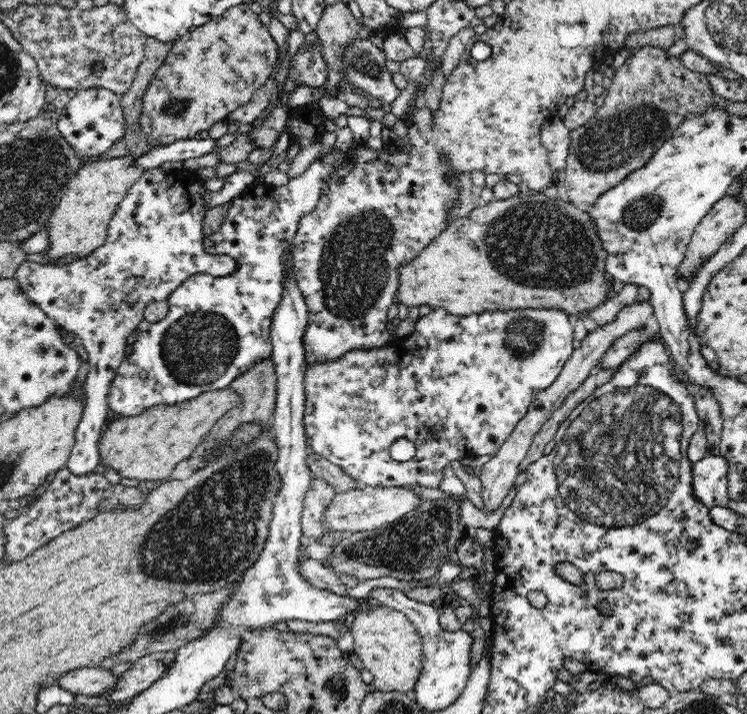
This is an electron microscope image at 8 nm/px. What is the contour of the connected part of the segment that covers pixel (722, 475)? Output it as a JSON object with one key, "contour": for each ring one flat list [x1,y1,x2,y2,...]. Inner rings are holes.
{"contour":[[706,454,705,458,693,464,692,489,696,499,700,499,708,508,728,507,727,493,729,463,726,458]]}

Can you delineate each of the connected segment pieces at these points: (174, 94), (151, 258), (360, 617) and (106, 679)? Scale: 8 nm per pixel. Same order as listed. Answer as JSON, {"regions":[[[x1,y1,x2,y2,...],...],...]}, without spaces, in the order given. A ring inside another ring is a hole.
{"regions":[[[250,4,232,6,219,17,188,31,169,50,164,64,156,70,142,97,139,123,141,131,153,146,172,144,177,140,194,139,196,132,210,130,217,122,225,122,229,114,250,102,254,92,266,84,279,62,279,47]],[[161,167,153,168,152,170,144,171,141,177,132,185,128,192,124,195,124,198,118,206,116,213,112,215,107,228,106,242,96,250,93,250,86,258,76,259,67,265,48,265,33,261,24,261,18,268,16,268,13,278,20,285,20,288,24,291,25,297,31,300,33,304,38,305,38,308,56,321,65,332,73,332,76,335,77,342,83,346,88,354,89,359,87,360,89,371,85,380,84,392,86,392,86,401,83,406,83,414,76,430,76,441,75,446,72,447,70,453,70,459,66,464,66,469,72,472,72,475,78,477,84,477,88,474,94,473,94,470,101,464,101,456,98,450,98,442,104,432,106,418,108,418,108,394,110,393,110,386,112,386,112,380,116,376,116,372,122,360,124,360,124,352,126,352,126,346,128,346,128,336,130,333,137,328,137,326,144,322,144,308,150,304,150,302,164,302,184,280,188,280,192,274,208,273,212,276,221,277,228,276,236,270,236,260,227,254,208,254,204,248,204,232,202,231,202,222,204,222,204,216,206,216,207,206,205,206,204,194,208,194,208,186,204,185,204,178,197,177,196,172,189,171,188,169,182,168,179,170,174,169,162,169]],[[370,602,355,612,348,629,354,638,353,652,360,658,359,665,374,675,376,690,412,692,421,671,421,634,403,612]],[[84,667,62,674,58,686,74,695,96,697,108,689,114,689,118,678,108,668]]]}

